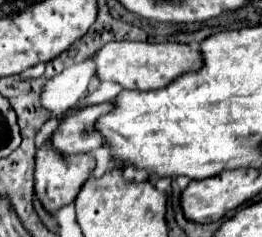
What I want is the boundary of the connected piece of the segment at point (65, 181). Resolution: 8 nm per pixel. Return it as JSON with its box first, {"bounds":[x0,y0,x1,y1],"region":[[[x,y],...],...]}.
{"bounds":[35,139,95,211],"region":[[[47,139],[35,153],[35,193],[39,201],[45,205],[47,211],[55,211],[63,205],[73,203],[75,195],[79,193],[81,185],[89,179],[91,171],[95,169],[95,157],[91,153],[75,153],[75,155],[65,155],[57,151],[51,145],[51,139]]]}

